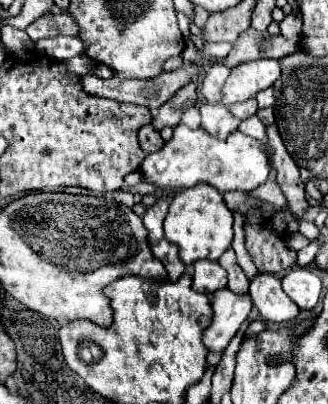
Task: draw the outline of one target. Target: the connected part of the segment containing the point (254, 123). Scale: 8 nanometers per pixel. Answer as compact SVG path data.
M250 116L250 118L246 118L246 120L242 120L240 122L240 126L238 126L238 130L242 132L242 134L248 134L248 136L252 136L252 138L256 138L256 140L260 140L266 148L268 148L268 136L266 136L266 126L258 120L258 116Z

